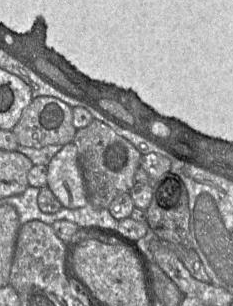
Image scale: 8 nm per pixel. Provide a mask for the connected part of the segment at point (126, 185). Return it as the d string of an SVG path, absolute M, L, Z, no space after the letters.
M93 119L88 126L76 131L73 143L78 150L78 162L90 204L98 209L108 209L116 197L129 193L135 184L134 175L140 167L141 154L128 140Z

